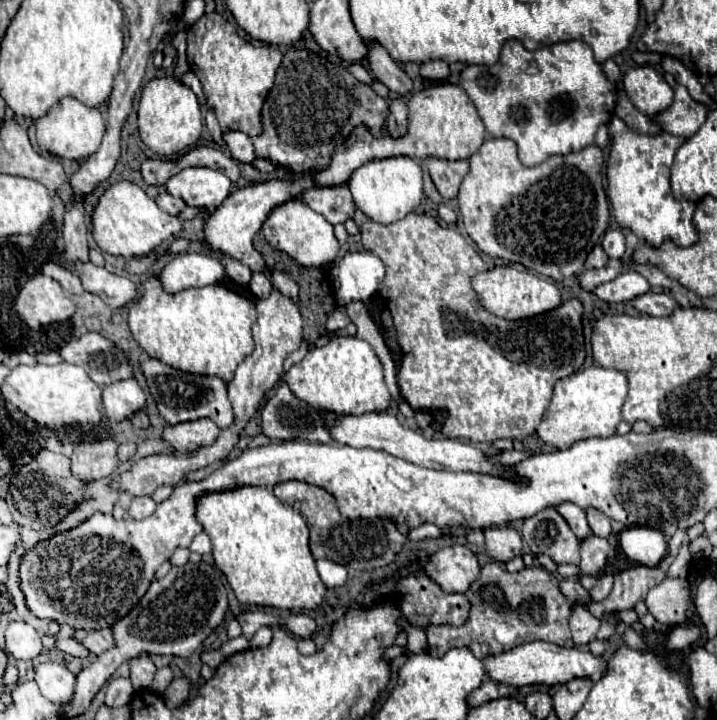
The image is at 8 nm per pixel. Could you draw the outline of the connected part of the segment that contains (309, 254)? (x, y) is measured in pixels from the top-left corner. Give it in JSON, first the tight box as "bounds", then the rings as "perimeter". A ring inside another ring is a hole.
{"bounds":[261,199,339,267],"perimeter":[[[297,199],[285,201],[279,207],[275,207],[261,225],[261,233],[273,249],[285,251],[289,257],[293,257],[305,267],[325,267],[327,263],[333,263],[339,253],[339,243],[333,235],[333,225],[327,223],[323,215],[311,211],[311,207]]]}

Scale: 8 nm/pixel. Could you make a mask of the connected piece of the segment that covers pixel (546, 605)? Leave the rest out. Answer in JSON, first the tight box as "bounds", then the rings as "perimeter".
{"bounds":[427,563,573,657],"perimeter":[[[485,563],[479,577],[465,591],[471,611],[461,627],[427,625],[429,655],[443,657],[453,647],[467,647],[475,657],[497,655],[527,641],[549,641],[561,647],[573,647],[567,619],[573,601],[569,601],[557,587],[557,579],[541,565],[523,567],[519,573],[509,573],[497,563]]]}

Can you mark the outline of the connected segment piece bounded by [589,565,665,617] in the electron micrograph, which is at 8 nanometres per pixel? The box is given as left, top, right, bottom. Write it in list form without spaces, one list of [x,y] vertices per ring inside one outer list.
[[[637,565],[631,567],[619,575],[615,575],[615,585],[611,595],[603,603],[591,603],[589,611],[595,617],[601,617],[601,613],[615,613],[623,609],[633,609],[637,601],[643,601],[647,597],[647,591],[661,583],[665,579],[665,571],[659,567],[645,567]]]

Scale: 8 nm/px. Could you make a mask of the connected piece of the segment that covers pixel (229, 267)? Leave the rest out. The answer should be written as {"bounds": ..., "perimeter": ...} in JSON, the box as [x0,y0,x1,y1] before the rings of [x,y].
{"bounds":[223,259,251,285],"perimeter":[[[227,259],[227,261],[223,261],[223,267],[225,267],[225,275],[229,279],[233,279],[235,283],[239,283],[239,285],[247,285],[249,283],[251,271],[243,263],[239,263],[235,259]]]}

